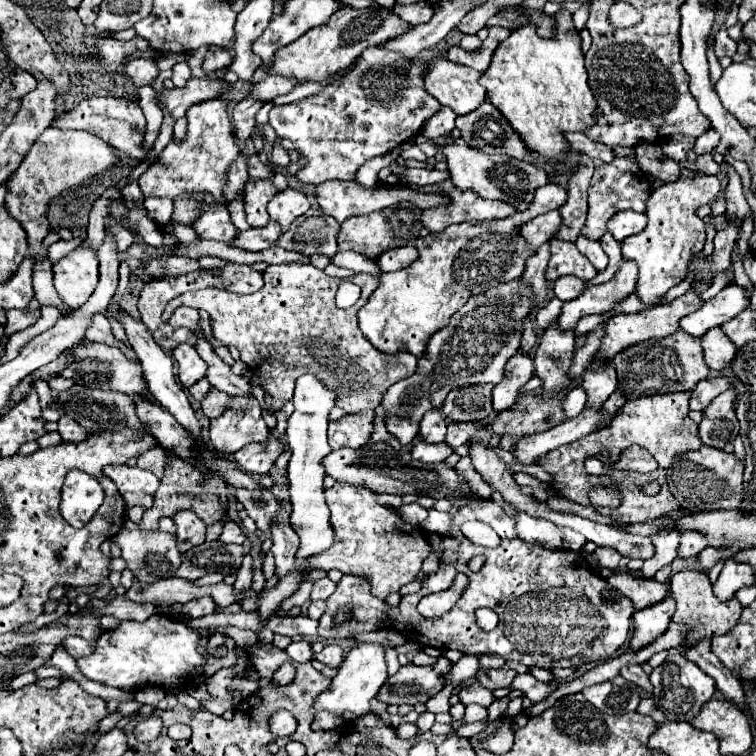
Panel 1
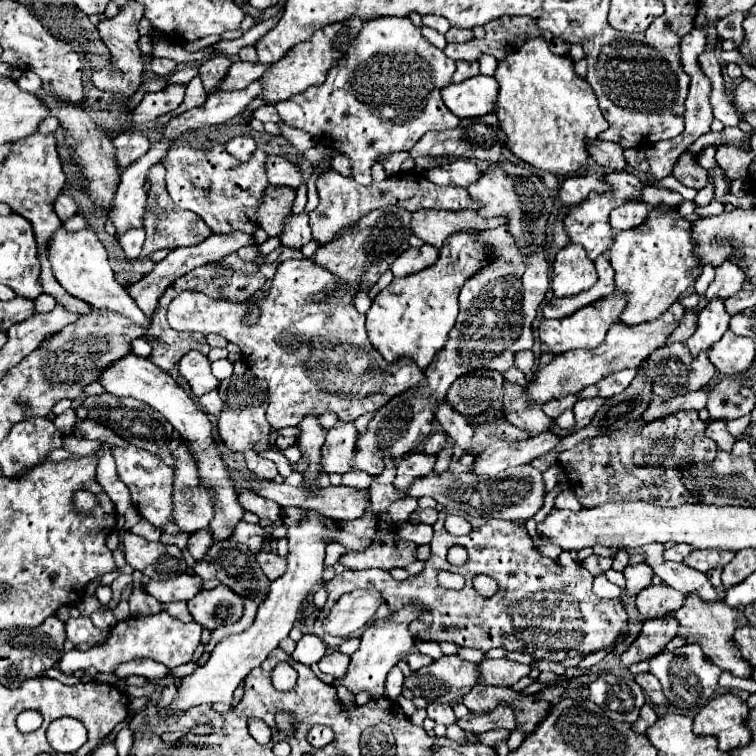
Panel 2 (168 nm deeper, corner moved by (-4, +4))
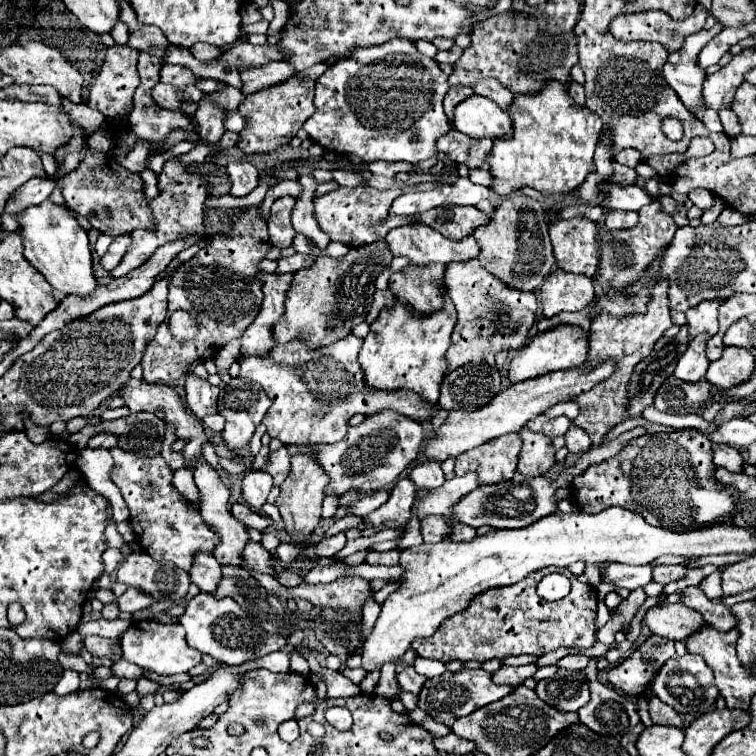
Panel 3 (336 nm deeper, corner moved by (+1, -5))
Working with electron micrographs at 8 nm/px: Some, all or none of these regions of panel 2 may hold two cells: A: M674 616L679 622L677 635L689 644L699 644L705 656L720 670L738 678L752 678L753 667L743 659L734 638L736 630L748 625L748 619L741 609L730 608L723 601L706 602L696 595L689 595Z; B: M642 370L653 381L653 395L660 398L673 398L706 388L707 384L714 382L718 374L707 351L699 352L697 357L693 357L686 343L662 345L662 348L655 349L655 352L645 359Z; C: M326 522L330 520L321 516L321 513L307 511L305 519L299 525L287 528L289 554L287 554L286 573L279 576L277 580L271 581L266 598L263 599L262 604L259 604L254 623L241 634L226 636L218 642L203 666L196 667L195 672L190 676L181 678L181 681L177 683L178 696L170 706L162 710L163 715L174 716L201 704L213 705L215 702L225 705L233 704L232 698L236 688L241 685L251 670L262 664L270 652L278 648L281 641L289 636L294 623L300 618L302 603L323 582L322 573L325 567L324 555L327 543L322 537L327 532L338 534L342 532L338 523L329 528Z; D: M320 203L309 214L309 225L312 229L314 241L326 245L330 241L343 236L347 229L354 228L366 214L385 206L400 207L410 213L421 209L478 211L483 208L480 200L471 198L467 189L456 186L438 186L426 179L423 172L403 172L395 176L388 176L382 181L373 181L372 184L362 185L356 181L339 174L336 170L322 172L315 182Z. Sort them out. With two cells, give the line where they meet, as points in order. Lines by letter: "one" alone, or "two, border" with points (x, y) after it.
A: one
B: one
C: one
D: one

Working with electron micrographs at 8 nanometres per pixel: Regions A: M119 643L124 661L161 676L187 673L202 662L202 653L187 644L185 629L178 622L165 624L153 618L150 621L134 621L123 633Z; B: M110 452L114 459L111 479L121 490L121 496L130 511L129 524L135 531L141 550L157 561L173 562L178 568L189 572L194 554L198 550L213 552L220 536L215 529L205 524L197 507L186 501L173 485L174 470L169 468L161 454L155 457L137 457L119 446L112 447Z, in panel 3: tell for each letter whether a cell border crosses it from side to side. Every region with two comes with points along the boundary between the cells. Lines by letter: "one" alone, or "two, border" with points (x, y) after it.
A: one
B: one

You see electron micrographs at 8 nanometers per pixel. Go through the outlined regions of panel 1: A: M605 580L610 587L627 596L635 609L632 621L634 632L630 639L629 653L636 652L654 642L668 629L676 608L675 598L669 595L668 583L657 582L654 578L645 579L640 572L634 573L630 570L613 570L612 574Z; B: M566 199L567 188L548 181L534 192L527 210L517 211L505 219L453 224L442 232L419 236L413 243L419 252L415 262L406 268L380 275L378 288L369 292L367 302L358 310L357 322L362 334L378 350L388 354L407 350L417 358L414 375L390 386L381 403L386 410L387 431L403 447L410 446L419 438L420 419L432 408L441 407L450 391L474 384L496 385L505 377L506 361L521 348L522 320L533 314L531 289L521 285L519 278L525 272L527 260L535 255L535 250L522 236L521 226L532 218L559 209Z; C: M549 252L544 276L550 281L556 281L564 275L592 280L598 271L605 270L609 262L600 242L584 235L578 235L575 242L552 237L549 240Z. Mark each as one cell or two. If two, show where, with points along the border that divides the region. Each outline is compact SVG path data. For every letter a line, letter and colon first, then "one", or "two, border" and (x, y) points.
A: two, border (668, 595), (659, 602), (652, 603), (635, 611)
B: two, border (518, 279), (474, 293), (449, 318), (448, 323), (425, 342), (424, 351), (417, 358)
C: two, border (575, 242), (577, 249), (597, 271)

